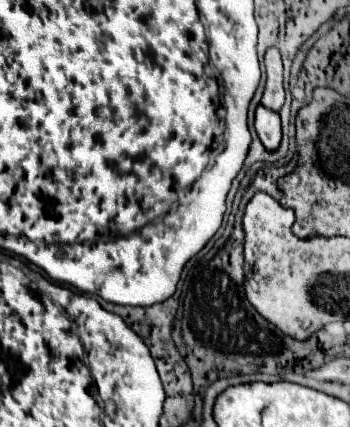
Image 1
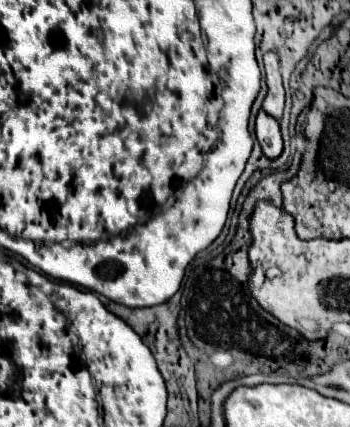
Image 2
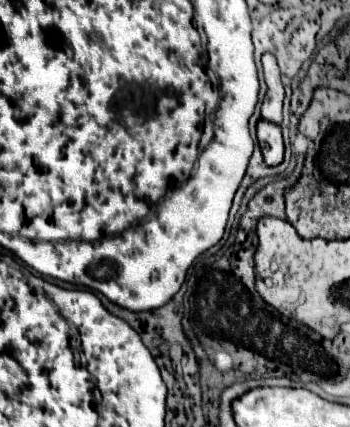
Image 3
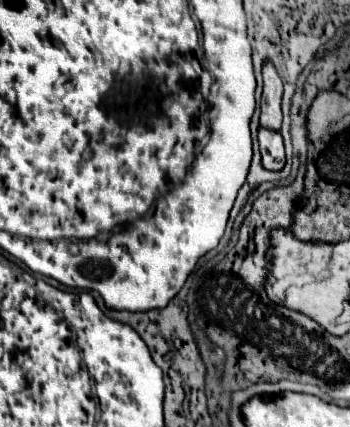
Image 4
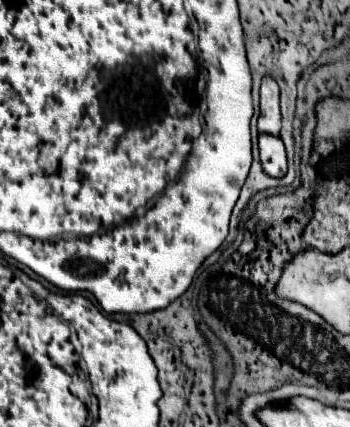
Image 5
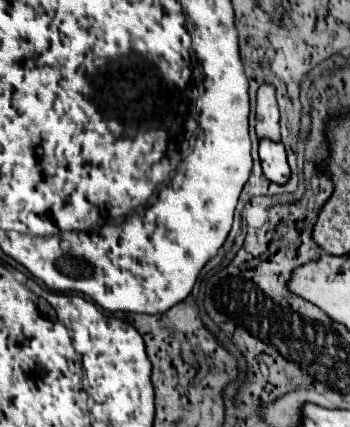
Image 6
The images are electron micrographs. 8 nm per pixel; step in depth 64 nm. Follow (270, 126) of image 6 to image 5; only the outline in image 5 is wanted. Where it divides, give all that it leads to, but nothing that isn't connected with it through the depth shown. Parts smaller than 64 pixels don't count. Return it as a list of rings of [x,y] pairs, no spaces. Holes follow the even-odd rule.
[[[272,76],[262,78],[258,130],[274,136],[280,132],[280,86]]]

